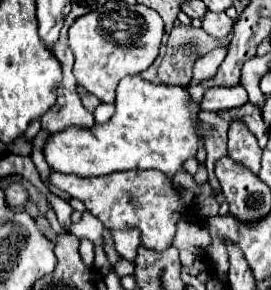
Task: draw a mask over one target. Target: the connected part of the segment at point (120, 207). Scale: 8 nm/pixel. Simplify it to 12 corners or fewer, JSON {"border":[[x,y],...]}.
{"border":[[159,170],[97,178],[51,172],[105,230],[139,230],[169,248],[195,216]]}

